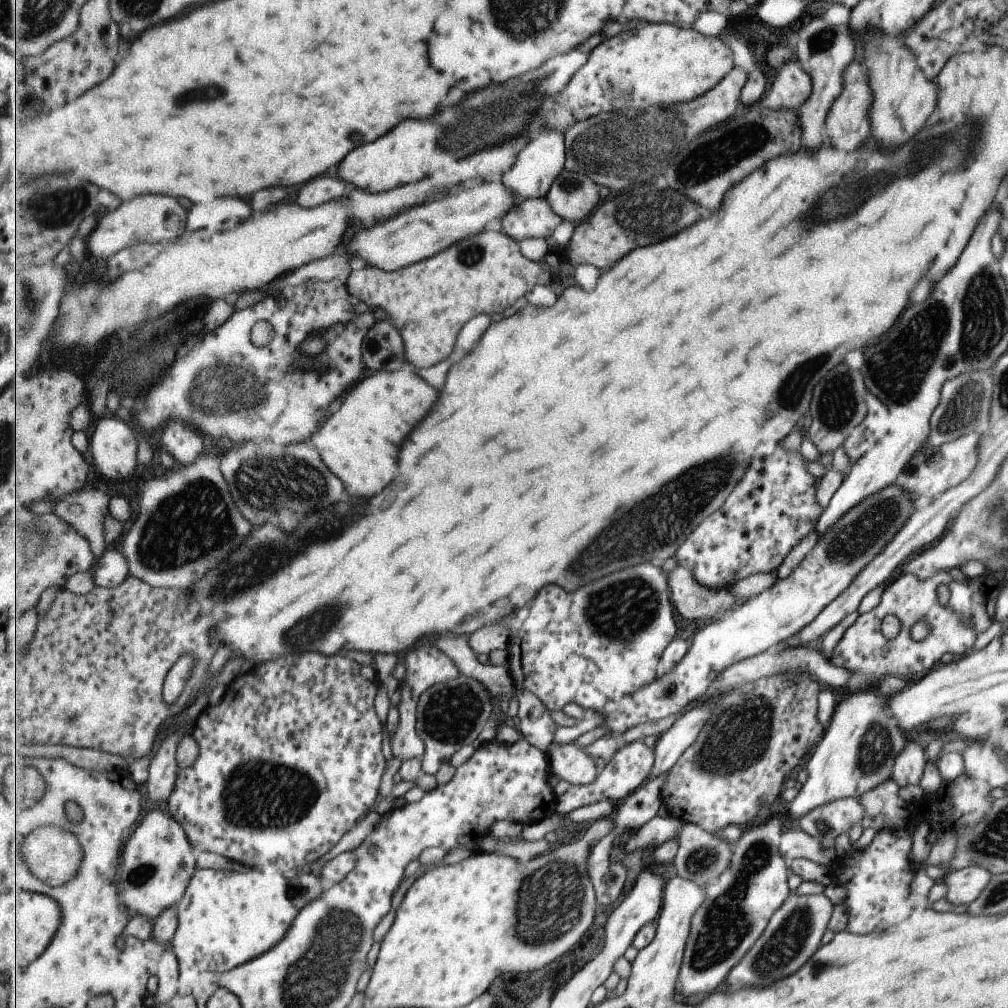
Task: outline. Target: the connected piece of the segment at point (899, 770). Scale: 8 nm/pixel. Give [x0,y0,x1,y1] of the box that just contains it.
[891,740,925,788]

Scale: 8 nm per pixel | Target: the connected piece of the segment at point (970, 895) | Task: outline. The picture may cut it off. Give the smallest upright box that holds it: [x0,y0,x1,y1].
[940,865,990,906]

